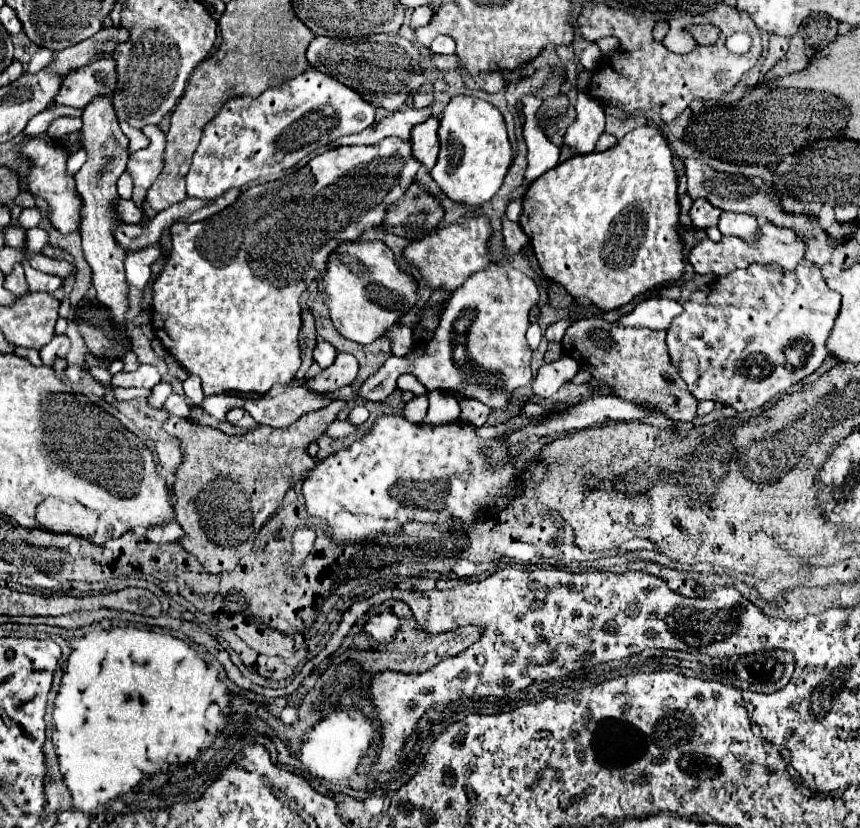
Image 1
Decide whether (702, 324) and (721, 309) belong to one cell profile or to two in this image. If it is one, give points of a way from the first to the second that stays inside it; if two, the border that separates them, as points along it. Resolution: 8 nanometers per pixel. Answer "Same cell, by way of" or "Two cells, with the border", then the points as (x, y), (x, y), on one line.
Same cell, by way of (718, 328)

